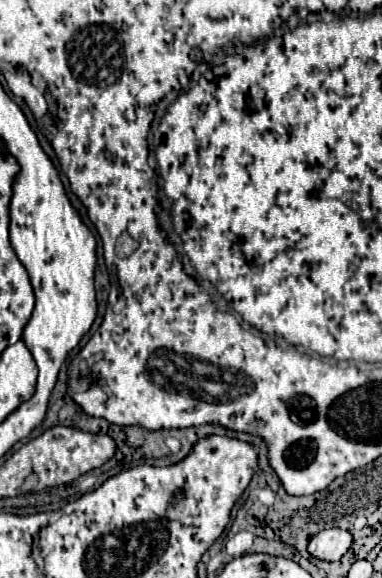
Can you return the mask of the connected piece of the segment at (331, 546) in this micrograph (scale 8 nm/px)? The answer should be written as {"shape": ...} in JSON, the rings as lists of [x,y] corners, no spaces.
{"shape":[[[327,529],[309,541],[309,555],[321,561],[339,561],[351,547],[351,533],[343,529]]]}

